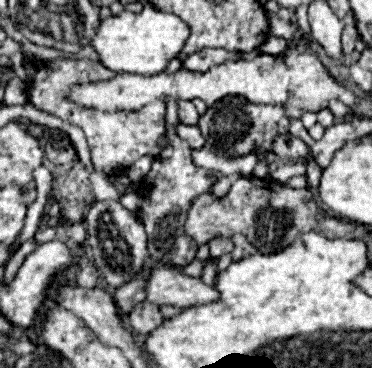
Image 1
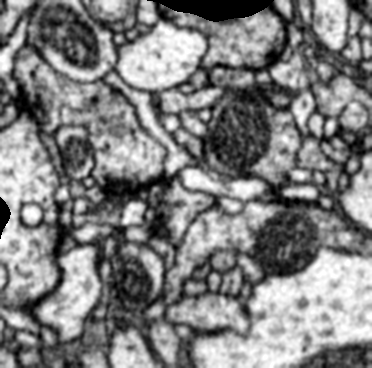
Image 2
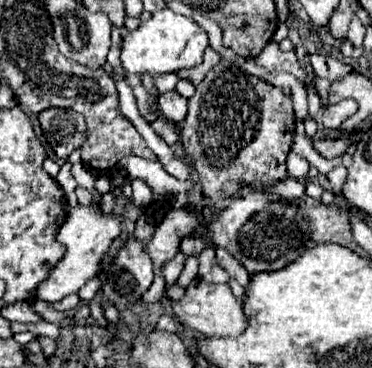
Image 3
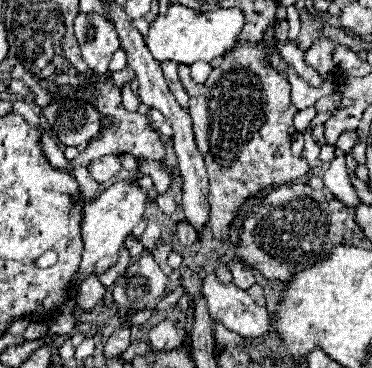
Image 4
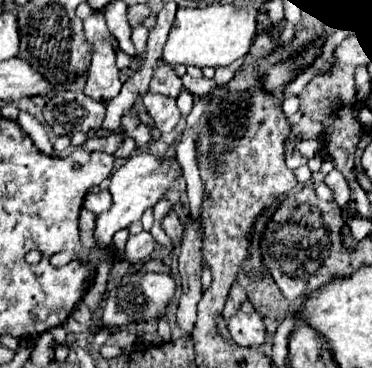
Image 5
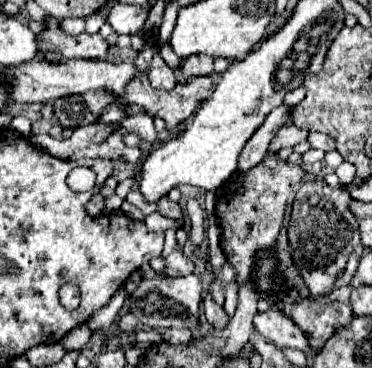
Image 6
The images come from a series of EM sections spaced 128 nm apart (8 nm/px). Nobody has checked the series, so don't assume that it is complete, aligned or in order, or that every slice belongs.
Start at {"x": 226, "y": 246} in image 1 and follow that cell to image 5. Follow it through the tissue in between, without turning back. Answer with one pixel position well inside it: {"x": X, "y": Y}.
{"x": 172, "y": 226}

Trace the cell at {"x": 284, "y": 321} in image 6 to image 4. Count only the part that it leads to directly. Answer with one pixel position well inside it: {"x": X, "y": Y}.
{"x": 227, "y": 304}

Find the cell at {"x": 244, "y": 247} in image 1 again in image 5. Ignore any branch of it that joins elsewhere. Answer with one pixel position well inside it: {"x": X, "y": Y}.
{"x": 237, "y": 296}

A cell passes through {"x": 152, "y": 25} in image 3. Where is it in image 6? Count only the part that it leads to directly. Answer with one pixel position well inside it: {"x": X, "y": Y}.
{"x": 226, "y": 27}

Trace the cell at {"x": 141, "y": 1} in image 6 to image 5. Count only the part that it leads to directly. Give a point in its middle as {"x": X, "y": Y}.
{"x": 115, "y": 14}

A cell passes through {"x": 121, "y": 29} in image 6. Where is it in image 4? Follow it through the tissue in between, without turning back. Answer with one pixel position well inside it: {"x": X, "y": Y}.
{"x": 140, "y": 2}

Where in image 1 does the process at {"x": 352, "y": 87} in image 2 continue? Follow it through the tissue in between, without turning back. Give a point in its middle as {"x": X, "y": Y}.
{"x": 299, "y": 82}

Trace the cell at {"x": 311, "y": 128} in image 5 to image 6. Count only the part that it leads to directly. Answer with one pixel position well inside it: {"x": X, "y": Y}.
{"x": 287, "y": 136}

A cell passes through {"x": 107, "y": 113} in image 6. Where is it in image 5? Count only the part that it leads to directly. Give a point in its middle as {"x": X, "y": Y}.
{"x": 69, "y": 112}

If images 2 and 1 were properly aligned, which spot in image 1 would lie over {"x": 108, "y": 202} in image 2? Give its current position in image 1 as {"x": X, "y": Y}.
{"x": 98, "y": 183}

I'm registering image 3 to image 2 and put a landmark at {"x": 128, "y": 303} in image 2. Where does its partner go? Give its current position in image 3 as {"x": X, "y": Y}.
{"x": 108, "y": 290}

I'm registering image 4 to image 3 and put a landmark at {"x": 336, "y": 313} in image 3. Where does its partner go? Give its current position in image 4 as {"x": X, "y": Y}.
{"x": 344, "y": 306}

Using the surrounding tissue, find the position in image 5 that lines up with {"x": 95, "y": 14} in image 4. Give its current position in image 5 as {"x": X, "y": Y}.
{"x": 97, "y": 14}

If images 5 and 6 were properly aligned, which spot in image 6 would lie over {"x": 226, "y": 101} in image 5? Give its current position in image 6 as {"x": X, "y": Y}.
{"x": 228, "y": 95}

